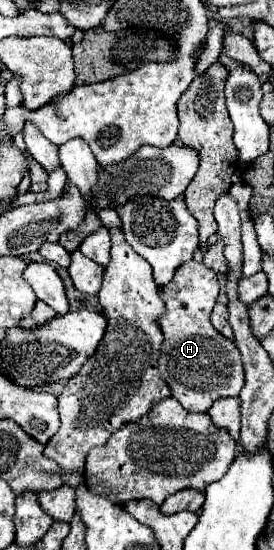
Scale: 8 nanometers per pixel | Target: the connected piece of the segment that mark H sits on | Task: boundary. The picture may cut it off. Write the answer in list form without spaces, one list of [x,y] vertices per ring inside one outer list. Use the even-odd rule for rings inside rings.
[[[197,260],[185,262],[173,280],[161,288],[161,300],[167,310],[159,318],[165,342],[161,346],[159,372],[171,388],[171,396],[189,412],[207,412],[217,398],[239,396],[245,372],[233,340],[221,336],[209,316],[219,296],[217,274]]]

